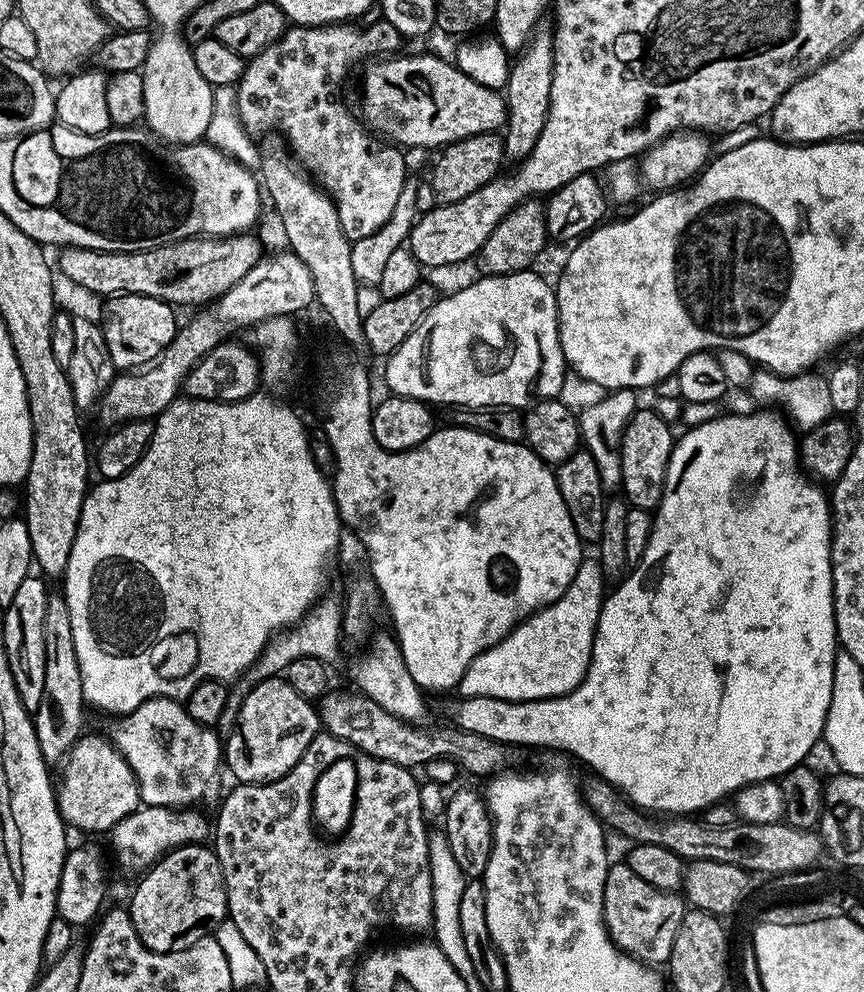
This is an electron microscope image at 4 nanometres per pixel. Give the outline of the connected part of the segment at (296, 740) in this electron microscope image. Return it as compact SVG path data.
M283 675L272 676L268 680L259 680L257 684L251 685L247 689L248 693L243 693L240 701L240 709L236 715L236 720L230 725L232 732L226 736L226 743L222 748L222 760L232 771L233 781L242 784L268 784L271 780L277 780L286 775L293 766L302 758L306 746L321 731L320 714L317 705L311 700L302 698L294 686L290 686Z

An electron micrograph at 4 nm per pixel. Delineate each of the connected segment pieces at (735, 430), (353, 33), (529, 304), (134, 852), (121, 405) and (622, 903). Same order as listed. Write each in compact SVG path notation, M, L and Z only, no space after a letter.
M758 411L762 412L752 412L749 416L722 415L717 420L708 421L705 424L698 425L696 428L688 428L684 432L686 433L685 436L681 440L679 437L673 443L672 457L666 470L664 493L660 499L660 507L655 509L654 512L650 542L646 546L642 559L619 581L616 587L620 588L614 589L613 592L611 589L605 595L604 605L600 611L598 626L594 634L592 657L588 663L588 669L584 675L583 682L573 692L568 692L565 696L555 696L552 700L503 700L502 698L490 698L489 696L463 697L459 701L461 704L456 708L455 727L470 734L482 734L482 738L490 738L494 742L502 742L509 746L515 746L517 749L557 748L560 752L569 752L570 755L577 756L582 763L589 764L596 771L593 773L599 779L610 782L625 798L632 804L635 804L637 808L665 816L692 816L693 814L703 813L705 808L710 808L714 804L719 804L727 801L729 798L735 797L736 793L741 792L746 786L757 784L763 780L776 780L779 777L785 776L791 768L796 768L809 759L807 757L808 751L816 743L818 745L821 743L824 734L826 714L830 710L830 698L834 690L834 662L836 661L838 651L838 641L836 638L836 606L834 604L834 594L832 593L832 509L830 507L829 497L826 495L826 492L820 489L823 487L819 483L809 479L802 471L800 453L798 451L798 436L792 433L792 430L794 431L793 425L779 411Z
M377 18L365 28L359 28L358 25L356 22L341 22L318 26L289 26L284 29L278 42L266 46L266 50L262 50L245 63L242 78L239 84L235 85L236 109L245 130L254 138L263 137L268 134L263 132L268 132L271 128L277 128L281 132L279 135L286 141L291 155L311 173L316 183L336 203L338 222L346 238L351 241L370 238L374 230L386 226L386 218L390 218L398 202L398 194L402 194L406 183L403 156L405 153L387 139L373 134L367 127L364 129L352 117L351 110L340 101L340 87L343 86L355 60L384 58L401 51L400 32L394 30L388 20Z
M525 270L506 274L505 276L486 276L481 275L480 280L473 284L468 284L465 288L460 288L457 292L452 292L449 296L441 295L436 301L436 305L422 318L422 322L398 346L398 350L387 357L384 368L384 380L388 383L387 391L394 396L405 396L422 400L429 406L436 404L452 404L462 408L519 408L527 409L529 405L537 400L554 400L561 395L560 391L564 388L564 372L566 365L564 363L564 351L560 345L560 319L556 309L556 289L551 283L547 284L542 277L536 273L536 270Z
M143 805L116 823L110 833L112 848L118 855L119 866L128 871L141 873L150 868L163 853L183 844L205 843L211 837L211 821L199 809L189 806L171 809Z
M290 250L283 251L277 256L265 255L244 278L214 302L215 306L197 311L200 313L185 325L183 323L160 360L147 368L117 373L96 407L98 422L104 430L128 420L152 420L163 413L179 397L190 370L206 353L225 341L230 327L247 329L275 316L295 317L303 308L313 307L316 299L314 278L310 270L306 270L306 262Z
M626 862L609 867L604 883L604 925L612 941L634 959L649 966L667 965L685 911L683 895L650 886L650 882L638 878Z

